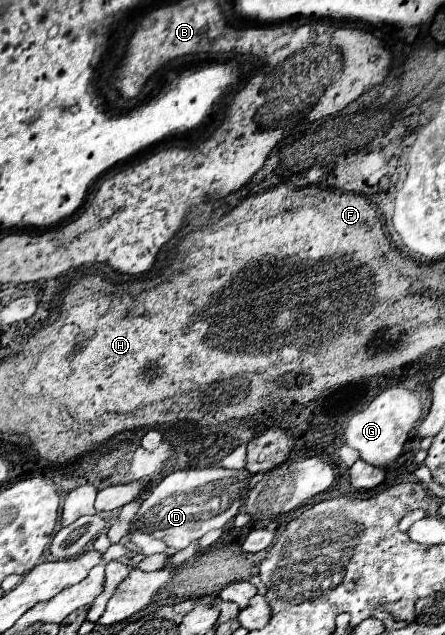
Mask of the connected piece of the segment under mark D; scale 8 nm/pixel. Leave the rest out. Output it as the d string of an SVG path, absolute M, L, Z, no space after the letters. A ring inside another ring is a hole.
M207 467L207 469L187 469L175 471L167 475L151 495L141 503L135 519L133 531L143 531L161 539L167 547L185 549L191 541L199 539L211 529L223 527L229 519L233 519L243 507L249 491L251 491L251 473L245 469L223 469L223 467ZM199 513L211 513L215 523L203 523Z

